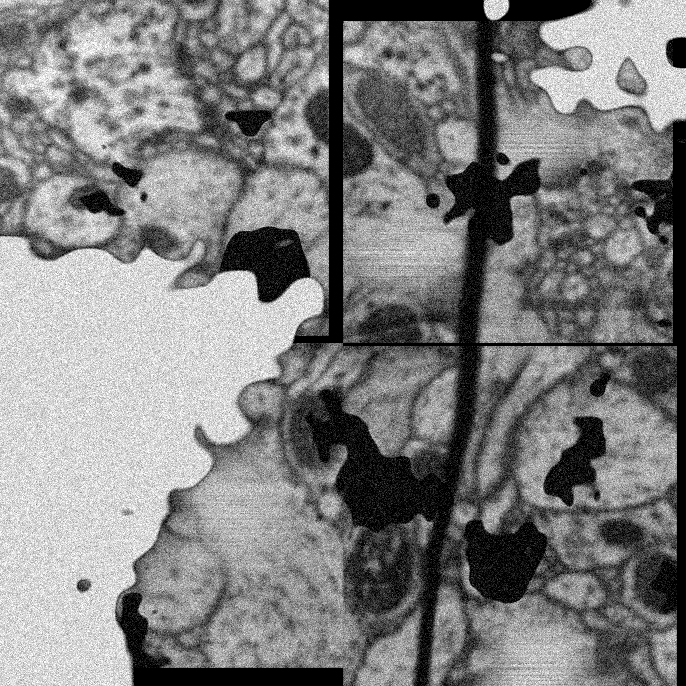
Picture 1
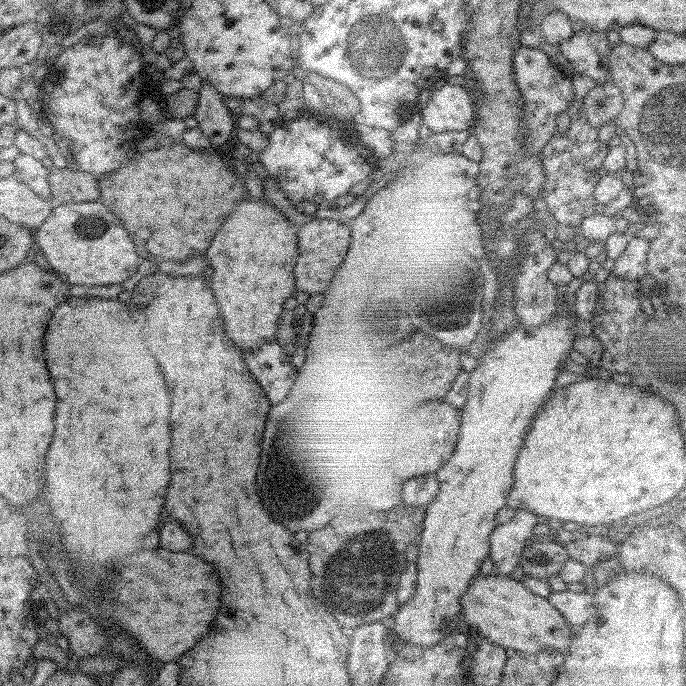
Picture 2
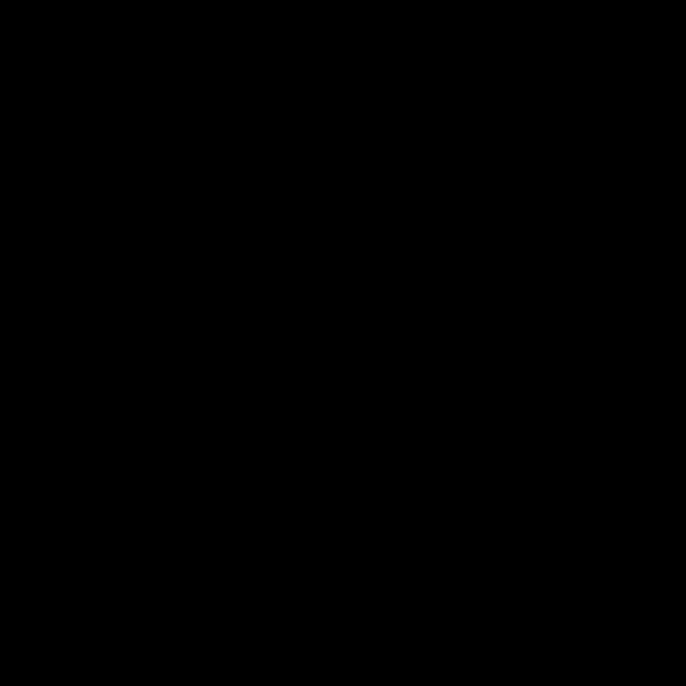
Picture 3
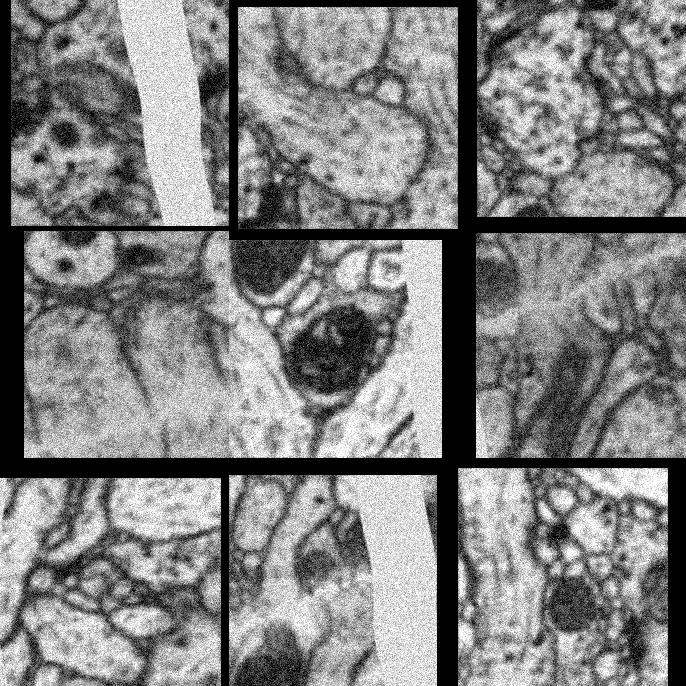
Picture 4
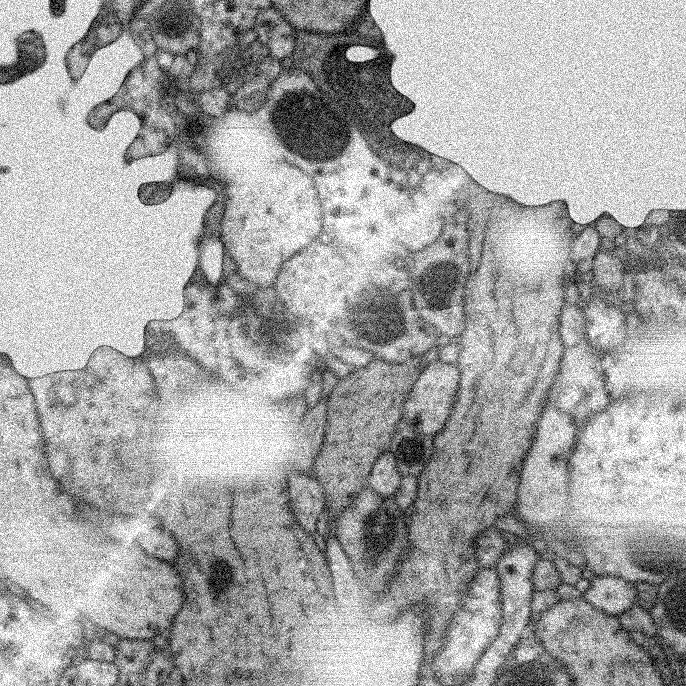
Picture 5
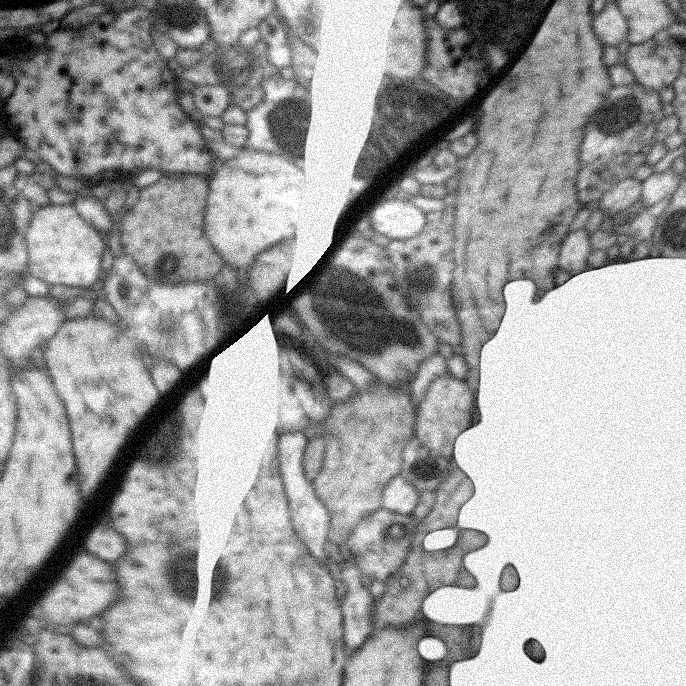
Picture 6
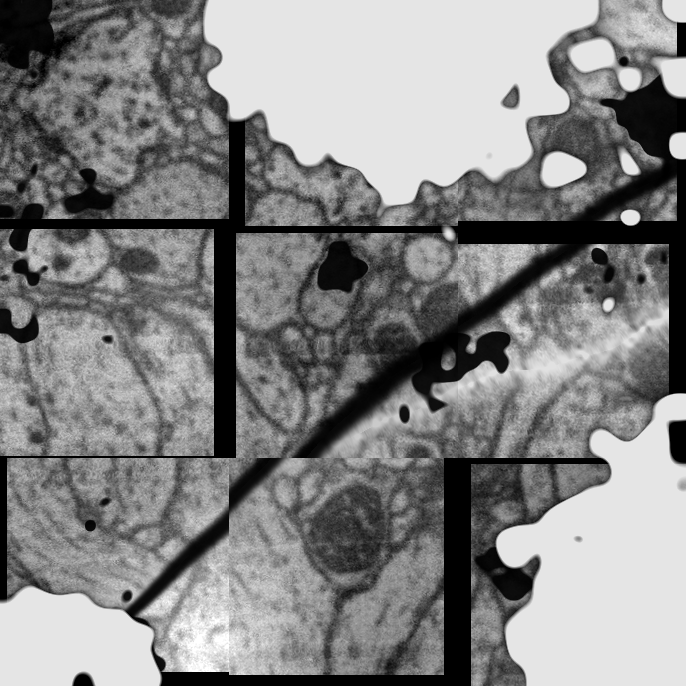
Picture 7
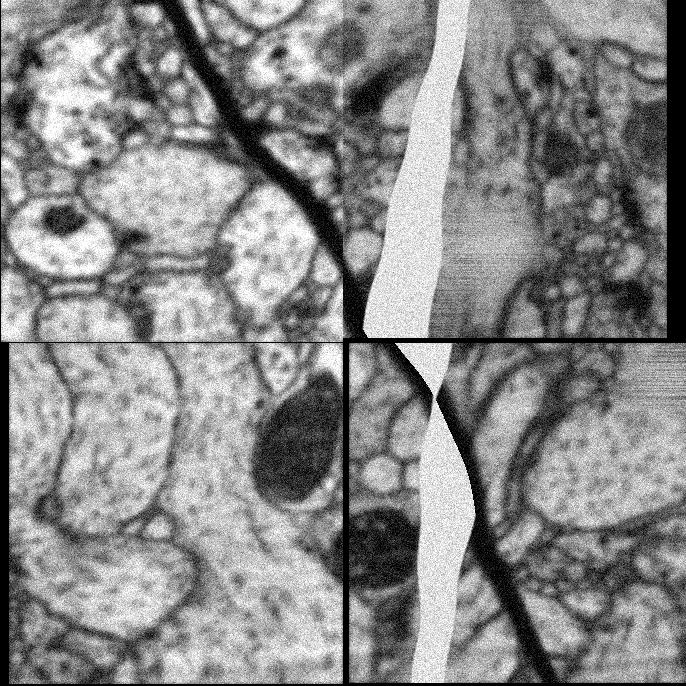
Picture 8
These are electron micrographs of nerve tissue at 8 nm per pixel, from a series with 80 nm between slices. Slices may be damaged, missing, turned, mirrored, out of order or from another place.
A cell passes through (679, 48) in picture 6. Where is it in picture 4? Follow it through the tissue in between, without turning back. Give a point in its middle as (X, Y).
(595, 526)

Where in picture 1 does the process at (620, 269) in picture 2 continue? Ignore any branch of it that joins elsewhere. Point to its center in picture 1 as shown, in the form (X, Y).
(624, 246)

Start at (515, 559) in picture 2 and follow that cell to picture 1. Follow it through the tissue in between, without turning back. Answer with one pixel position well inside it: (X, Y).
(559, 355)

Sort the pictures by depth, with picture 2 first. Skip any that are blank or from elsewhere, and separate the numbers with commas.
2, 8, 4, 7, 1, 5, 6

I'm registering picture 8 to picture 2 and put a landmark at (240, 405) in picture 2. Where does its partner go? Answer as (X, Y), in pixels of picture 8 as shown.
(243, 395)

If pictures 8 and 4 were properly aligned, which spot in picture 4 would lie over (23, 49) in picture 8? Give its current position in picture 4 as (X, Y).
(487, 53)

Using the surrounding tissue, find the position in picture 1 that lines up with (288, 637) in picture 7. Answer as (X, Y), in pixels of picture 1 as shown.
(341, 656)

